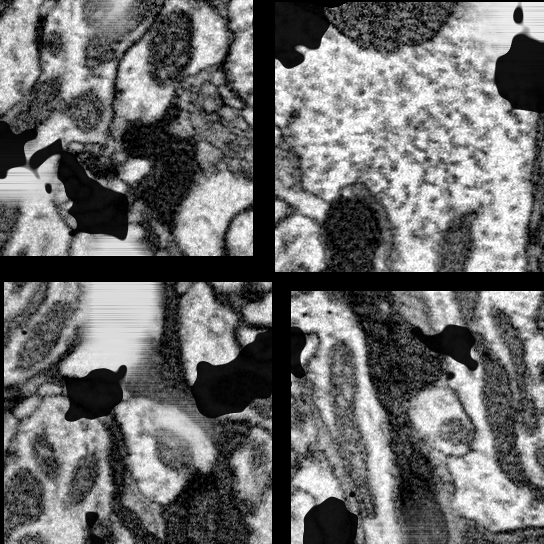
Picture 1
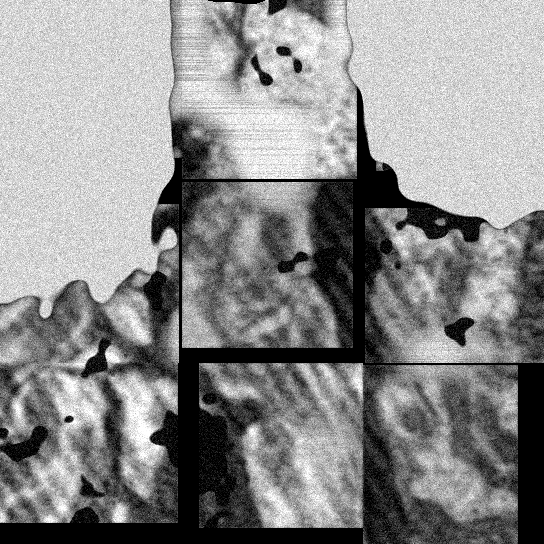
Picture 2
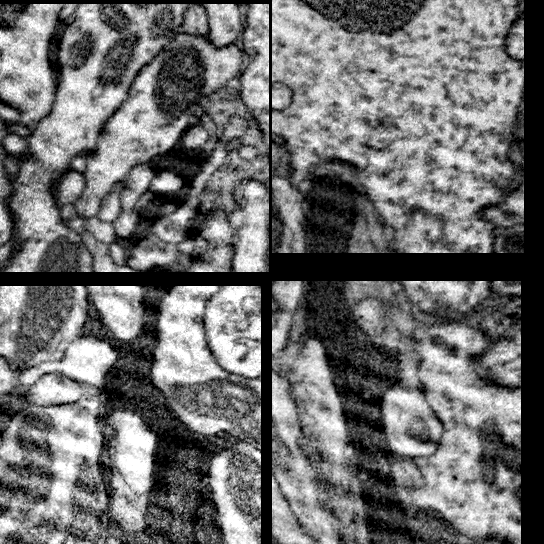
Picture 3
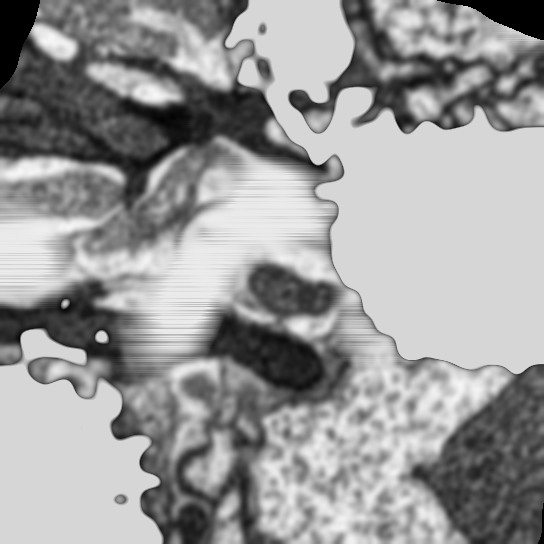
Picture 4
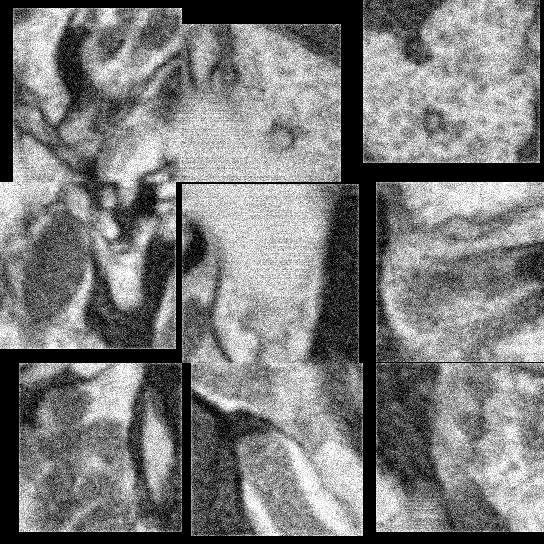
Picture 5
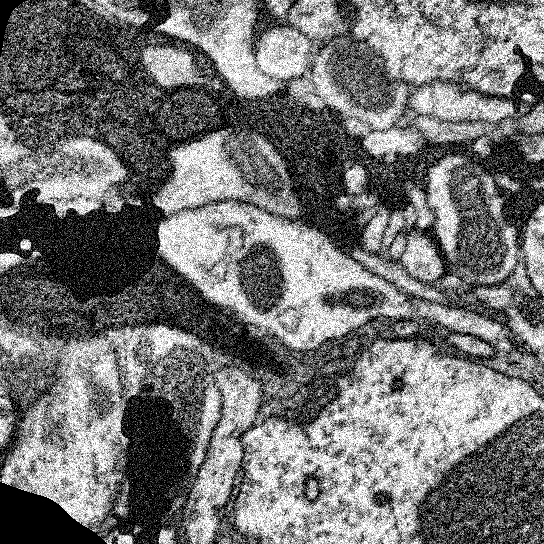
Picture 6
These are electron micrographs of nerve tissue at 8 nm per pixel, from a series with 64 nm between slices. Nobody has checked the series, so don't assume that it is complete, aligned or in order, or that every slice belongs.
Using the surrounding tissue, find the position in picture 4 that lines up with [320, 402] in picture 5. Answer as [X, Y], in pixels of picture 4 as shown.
[128, 263]

